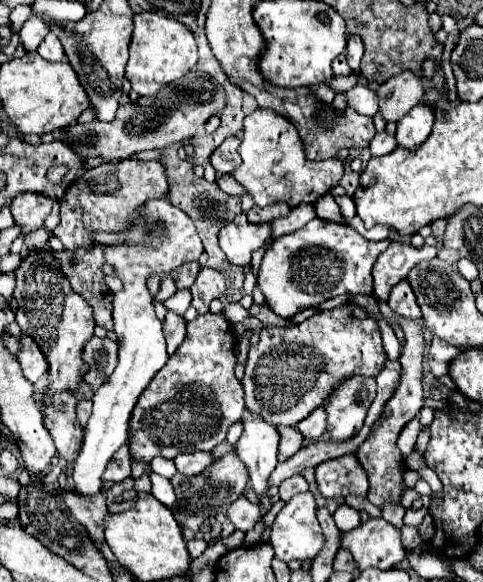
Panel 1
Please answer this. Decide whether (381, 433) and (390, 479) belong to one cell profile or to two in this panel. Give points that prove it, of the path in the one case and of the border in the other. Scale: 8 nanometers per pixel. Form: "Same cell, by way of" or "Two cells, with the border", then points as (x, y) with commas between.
Same cell, by way of (390, 474)

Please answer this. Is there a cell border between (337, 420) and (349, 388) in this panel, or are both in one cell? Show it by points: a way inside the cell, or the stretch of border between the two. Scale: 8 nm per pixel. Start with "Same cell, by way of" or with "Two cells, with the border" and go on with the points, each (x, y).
Same cell, by way of (333, 411)

